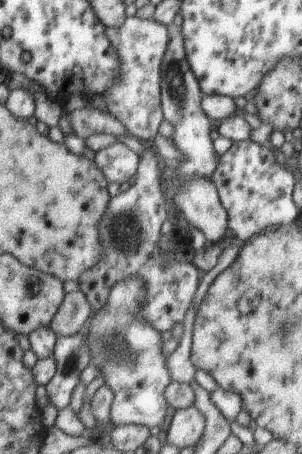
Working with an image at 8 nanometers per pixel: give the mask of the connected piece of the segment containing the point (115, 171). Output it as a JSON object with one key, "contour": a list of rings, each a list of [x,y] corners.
{"contour":[[[117,142],[96,153],[96,165],[109,182],[127,183],[137,176],[141,162],[139,154],[137,148],[130,149],[125,143]]]}

